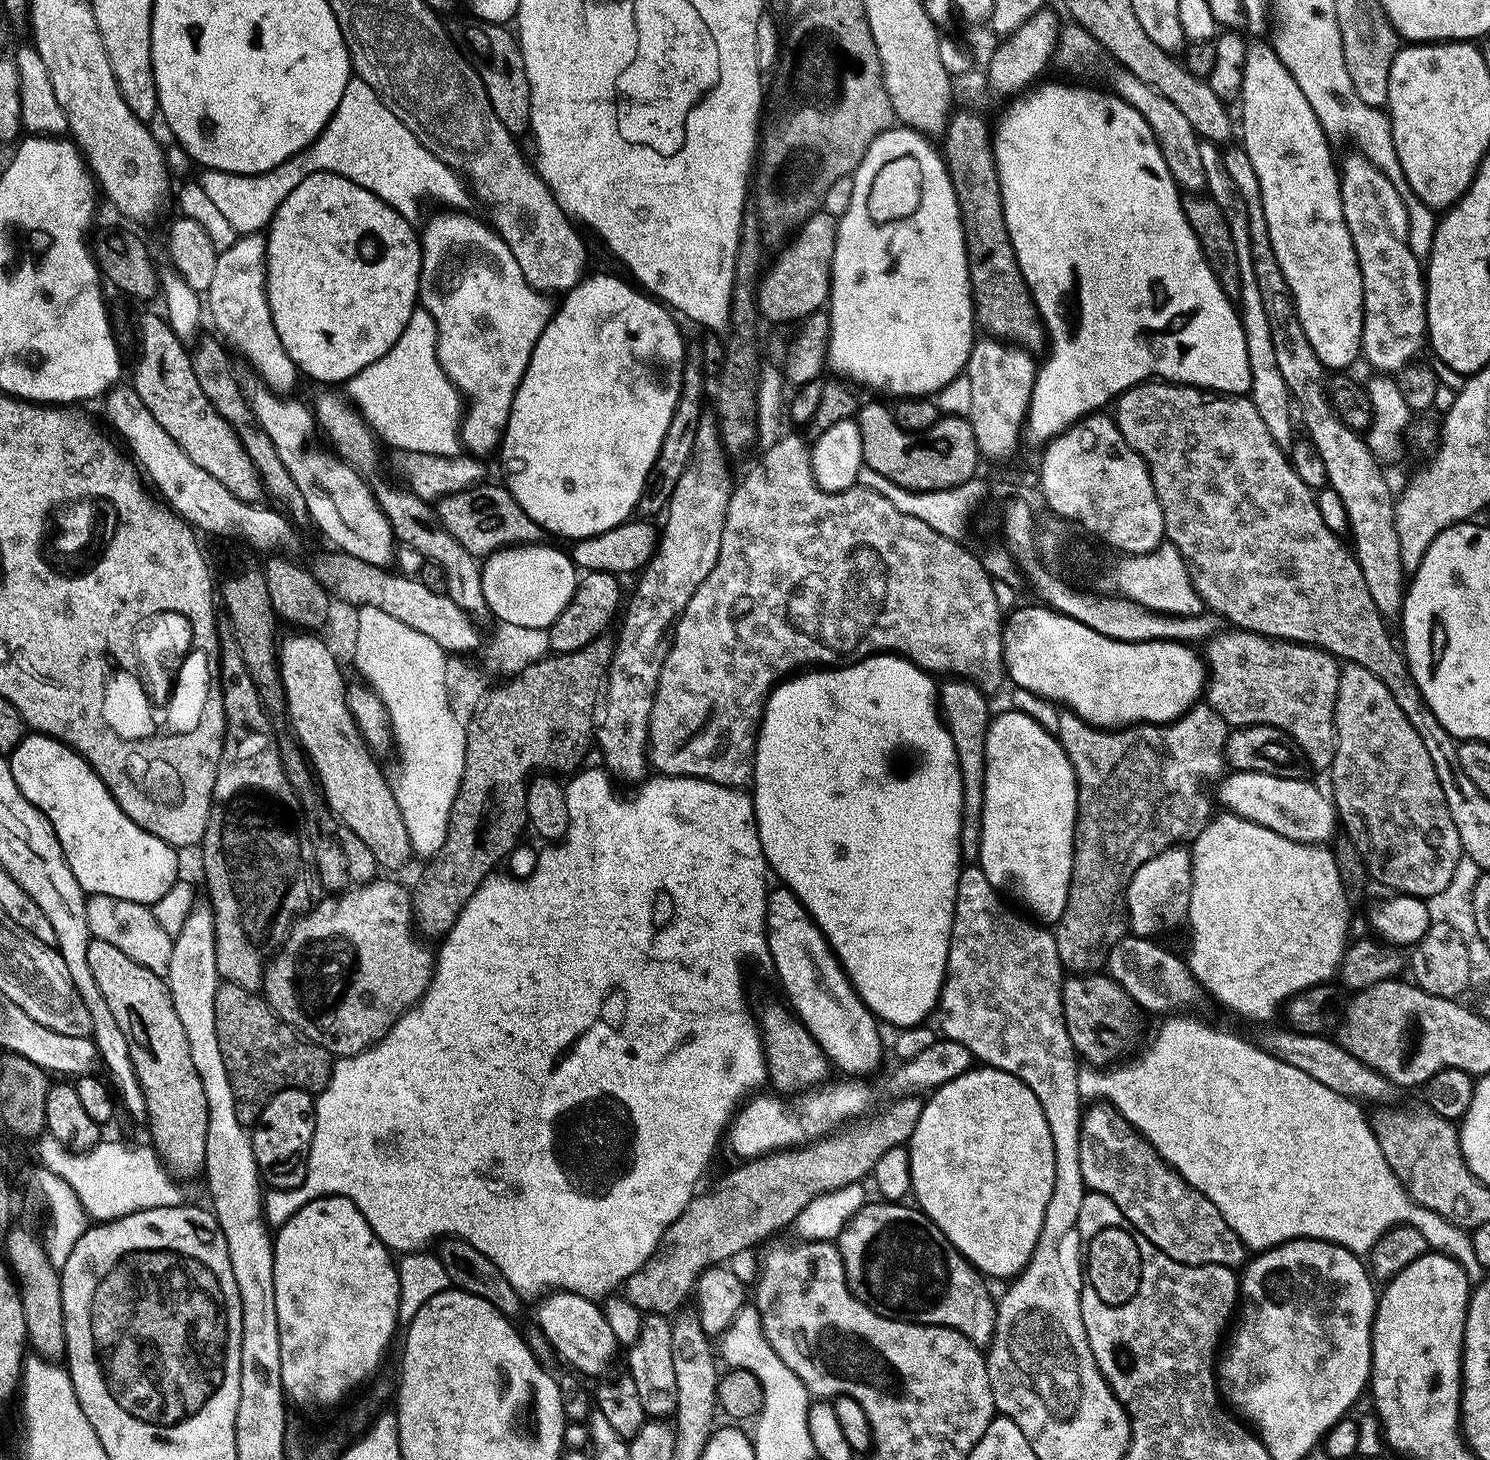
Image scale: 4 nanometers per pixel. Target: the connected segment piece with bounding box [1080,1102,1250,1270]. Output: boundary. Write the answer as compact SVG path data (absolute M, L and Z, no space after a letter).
M1096 1102L1085 1111L1084 1127L1080 1134L1080 1161L1082 1178L1089 1192L1097 1192L1110 1198L1126 1214L1126 1218L1162 1254L1174 1258L1174 1262L1201 1268L1222 1266L1240 1270L1250 1259L1250 1249L1230 1230L1226 1218L1197 1188L1191 1188L1185 1180L1153 1150L1152 1145L1124 1121L1124 1117L1111 1104Z

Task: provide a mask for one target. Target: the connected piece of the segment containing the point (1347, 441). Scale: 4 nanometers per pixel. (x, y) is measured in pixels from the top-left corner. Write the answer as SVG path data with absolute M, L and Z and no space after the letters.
M1232 146L1224 152L1226 170L1230 170L1230 178L1238 182L1242 190L1242 198L1246 198L1250 222L1250 238L1252 239L1252 258L1254 260L1254 278L1258 278L1258 290L1262 290L1262 306L1266 306L1266 318L1270 318L1270 334L1274 336L1274 351L1278 357L1278 366L1282 370L1282 378L1286 378L1288 391L1298 405L1298 412L1304 415L1304 424L1308 427L1307 439L1314 452L1325 464L1327 483L1331 491L1345 503L1349 516L1351 543L1354 545L1356 561L1362 566L1362 574L1366 574L1366 586L1370 586L1370 598L1374 598L1374 606L1378 606L1380 615L1385 618L1399 617L1404 611L1406 595L1406 573L1402 566L1402 550L1398 542L1396 529L1396 500L1392 496L1392 488L1384 477L1381 461L1373 455L1367 439L1350 426L1342 422L1342 418L1334 409L1330 399L1330 388L1324 384L1326 369L1324 363L1314 354L1314 346L1306 338L1300 325L1300 315L1296 312L1296 299L1292 297L1290 286L1286 282L1286 274L1282 274L1282 266L1278 266L1278 258L1270 242L1270 230L1264 221L1264 203L1262 190L1258 182L1258 174L1254 170L1254 162L1250 162L1247 151L1243 147Z

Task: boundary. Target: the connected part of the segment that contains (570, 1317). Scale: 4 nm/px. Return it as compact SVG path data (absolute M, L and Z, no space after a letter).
M557 1292L545 1295L540 1304L539 1331L552 1343L552 1351L561 1356L580 1376L600 1376L612 1364L618 1343L611 1330L604 1309L595 1299L573 1292Z

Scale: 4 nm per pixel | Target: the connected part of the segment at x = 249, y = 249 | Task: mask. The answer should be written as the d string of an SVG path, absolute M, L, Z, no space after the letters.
M257 234L239 237L235 242L237 244L220 252L214 282L206 293L207 315L212 315L217 330L221 332L219 335L256 367L256 372L265 380L261 380L265 385L280 394L291 393L288 391L296 384L298 369L284 353L282 338L278 338L278 330L270 314L268 241L263 235Z

